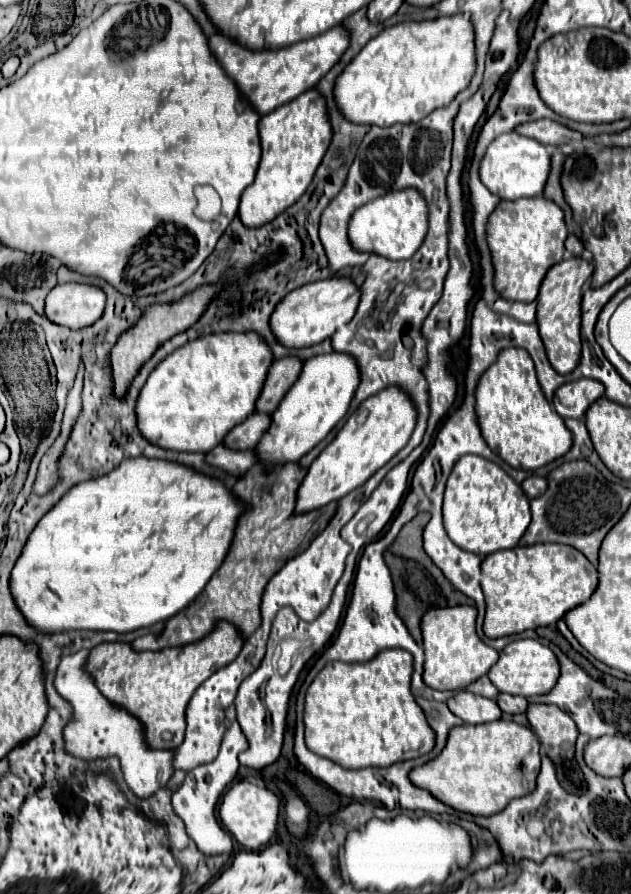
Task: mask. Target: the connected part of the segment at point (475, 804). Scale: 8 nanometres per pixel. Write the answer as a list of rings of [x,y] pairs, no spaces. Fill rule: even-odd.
[[[494,720],[478,726],[462,724],[450,730],[446,748],[426,764],[410,770],[418,788],[426,788],[442,804],[472,816],[502,812],[510,800],[530,794],[540,772],[540,742],[526,726]]]

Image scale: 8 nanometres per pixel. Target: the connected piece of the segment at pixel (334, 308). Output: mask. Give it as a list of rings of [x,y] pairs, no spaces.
[[[328,278],[314,284],[304,284],[294,292],[286,294],[286,300],[278,304],[270,318],[270,328],[276,340],[286,348],[308,348],[330,338],[338,326],[352,320],[360,300],[360,288],[350,278]]]

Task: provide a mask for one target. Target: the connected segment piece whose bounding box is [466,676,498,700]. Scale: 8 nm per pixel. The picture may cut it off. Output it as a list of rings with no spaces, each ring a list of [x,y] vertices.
[[[482,676],[482,678],[474,680],[470,686],[466,686],[466,690],[474,692],[474,694],[480,694],[480,696],[484,696],[484,698],[492,698],[492,700],[498,696],[498,690],[496,690],[496,686],[488,680],[488,676]]]

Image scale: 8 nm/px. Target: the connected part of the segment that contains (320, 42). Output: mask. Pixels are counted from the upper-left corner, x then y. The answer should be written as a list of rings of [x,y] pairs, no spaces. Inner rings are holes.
[[[214,26],[208,28],[204,32],[204,36],[208,38],[208,46],[210,46],[212,54],[216,56],[216,60],[222,64],[224,72],[234,80],[240,94],[252,104],[252,108],[260,116],[270,114],[278,106],[282,106],[282,104],[294,100],[296,96],[300,96],[302,92],[314,88],[314,84],[340,60],[340,56],[348,48],[348,32],[344,26],[334,26],[332,30],[328,30],[316,38],[302,40],[298,44],[292,44],[292,46],[286,46],[280,50],[264,50],[264,52],[246,50],[238,44],[226,42],[216,32]]]

